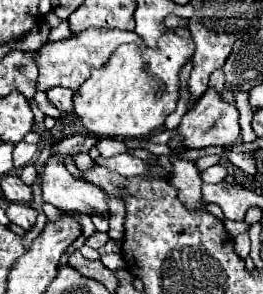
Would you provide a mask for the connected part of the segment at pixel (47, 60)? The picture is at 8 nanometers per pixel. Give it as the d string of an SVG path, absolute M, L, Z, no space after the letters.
M87 29L79 37L69 37L61 41L53 41L43 45L37 51L37 67L39 67L39 81L37 81L37 91L47 91L55 85L59 87L69 87L69 89L79 89L85 79L89 79L89 73L93 67L101 69L107 65L107 61L113 55L113 49L117 49L123 43L135 43L139 47L147 47L145 41L133 33L133 31L109 31L109 29Z

